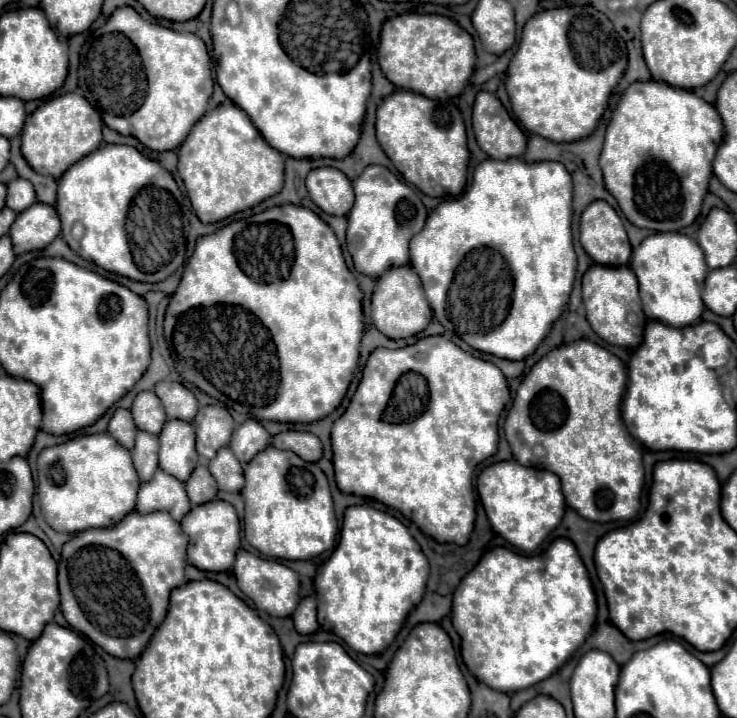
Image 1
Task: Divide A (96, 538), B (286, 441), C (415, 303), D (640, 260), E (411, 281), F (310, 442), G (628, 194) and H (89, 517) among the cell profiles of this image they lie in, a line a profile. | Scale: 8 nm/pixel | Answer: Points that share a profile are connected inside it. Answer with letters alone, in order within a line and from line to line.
A
B F
C E
D
G
H

